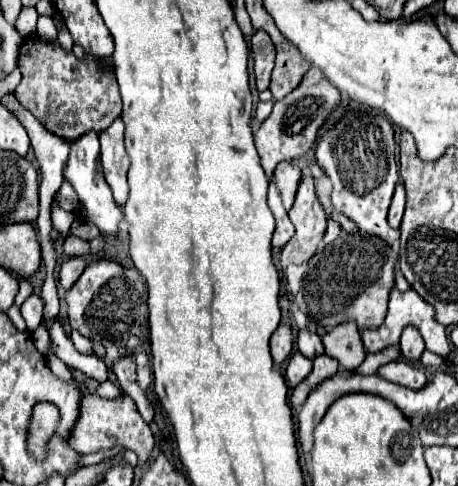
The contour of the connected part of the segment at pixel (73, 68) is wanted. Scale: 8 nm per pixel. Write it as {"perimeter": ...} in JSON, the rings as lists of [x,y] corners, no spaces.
{"perimeter":[[[28,36],[24,38],[18,66],[22,70],[22,82],[14,90],[18,102],[30,110],[46,130],[64,140],[76,140],[88,130],[102,132],[122,112],[116,78],[110,70],[104,70],[102,62],[94,56],[82,62],[72,52],[64,52],[58,42]]]}

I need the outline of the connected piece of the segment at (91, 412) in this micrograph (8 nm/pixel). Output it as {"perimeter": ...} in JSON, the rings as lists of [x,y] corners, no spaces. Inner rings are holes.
{"perimeter":[[[98,394],[84,396],[80,402],[80,418],[72,430],[72,448],[80,454],[94,454],[100,450],[110,450],[116,446],[124,446],[138,454],[140,462],[146,462],[154,450],[154,434],[150,426],[142,420],[136,404],[128,396],[118,396],[114,400],[100,398]]]}

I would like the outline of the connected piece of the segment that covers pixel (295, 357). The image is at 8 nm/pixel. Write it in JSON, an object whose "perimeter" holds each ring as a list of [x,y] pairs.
{"perimeter":[[[294,352],[286,366],[286,380],[290,382],[290,386],[294,388],[296,384],[300,384],[308,376],[308,372],[312,372],[312,360],[302,356],[300,352]]]}

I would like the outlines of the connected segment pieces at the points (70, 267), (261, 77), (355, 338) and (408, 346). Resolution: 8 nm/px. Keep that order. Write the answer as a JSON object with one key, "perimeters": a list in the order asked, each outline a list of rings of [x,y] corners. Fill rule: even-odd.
{"perimeters":[[[[72,256],[62,262],[58,282],[64,286],[64,290],[70,290],[74,286],[74,282],[80,278],[84,268],[86,268],[86,260],[82,256]]],[[[256,30],[250,38],[250,54],[254,58],[254,76],[258,92],[268,88],[270,74],[274,68],[274,44],[264,30]]],[[[344,322],[336,326],[332,332],[322,336],[326,354],[336,358],[342,368],[346,370],[356,370],[364,358],[366,358],[366,348],[362,346],[360,330],[356,328],[354,322]]],[[[408,326],[404,332],[402,332],[402,338],[400,338],[400,350],[402,350],[402,356],[412,362],[412,364],[418,364],[420,362],[420,356],[424,352],[424,340],[420,336],[420,332],[416,332],[416,328]]]]}

